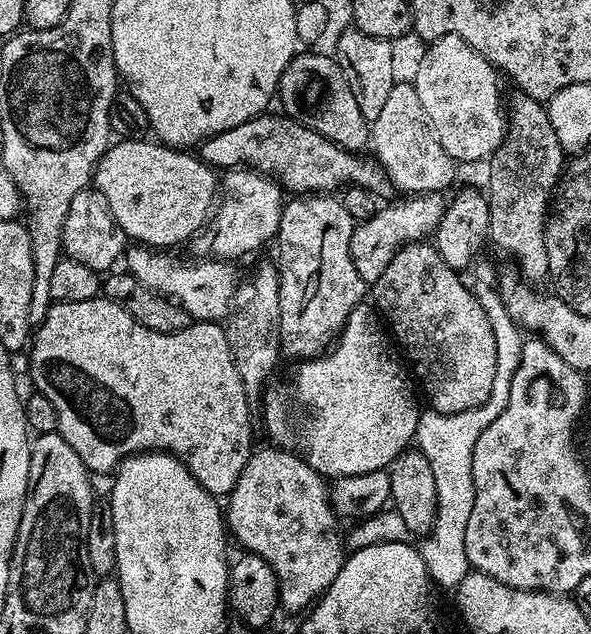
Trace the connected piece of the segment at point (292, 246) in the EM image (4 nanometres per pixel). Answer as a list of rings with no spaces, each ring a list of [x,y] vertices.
[[[302,194],[297,198],[287,199],[282,210],[276,245],[282,251],[278,289],[282,346],[287,357],[313,358],[323,355],[341,333],[354,308],[363,303],[364,285],[360,274],[356,274],[356,266],[350,253],[356,217],[340,201],[334,199],[338,198],[330,194]]]

